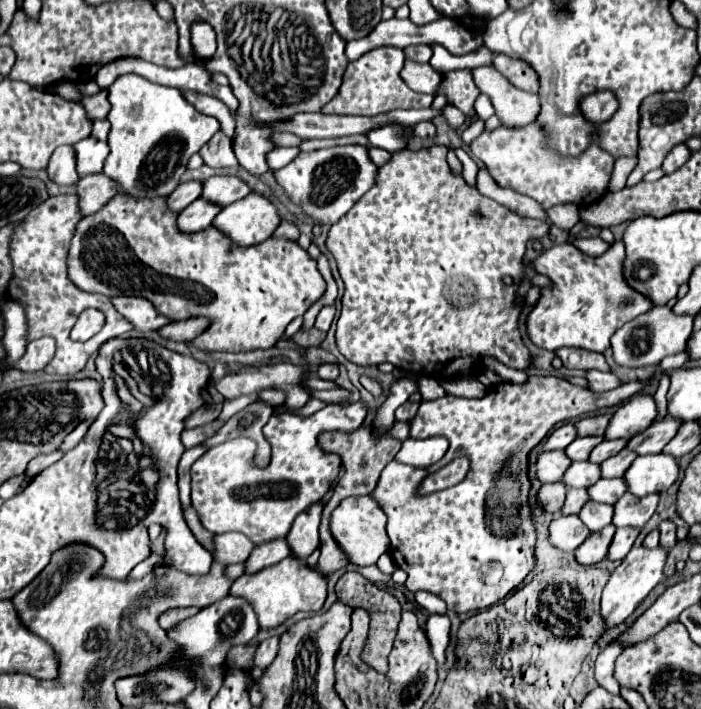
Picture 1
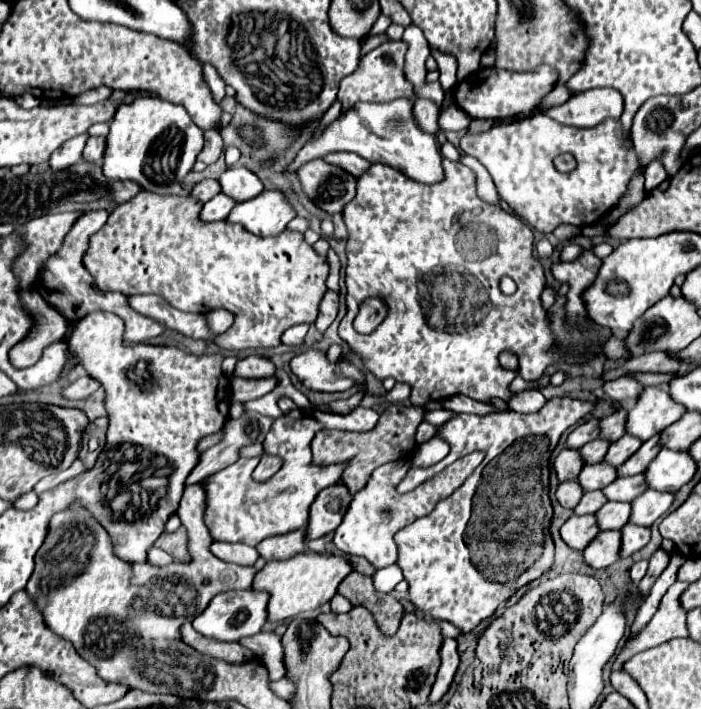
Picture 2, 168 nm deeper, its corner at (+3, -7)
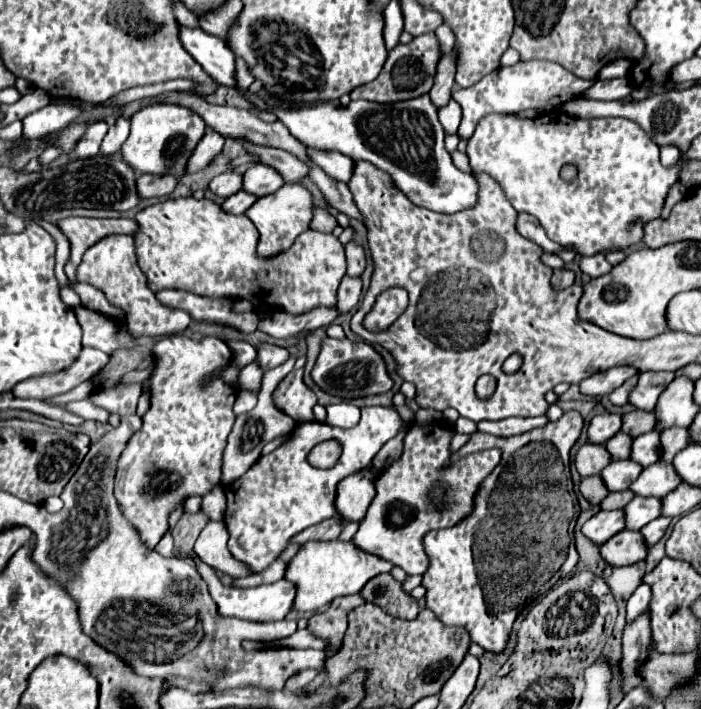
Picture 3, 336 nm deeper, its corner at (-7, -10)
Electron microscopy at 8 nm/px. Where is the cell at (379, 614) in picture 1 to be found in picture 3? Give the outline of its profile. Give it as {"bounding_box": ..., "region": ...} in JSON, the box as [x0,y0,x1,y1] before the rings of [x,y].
{"bounding_box":[359,574,419,620],"region":[[[379,574],[371,578],[359,594],[365,598],[365,602],[383,608],[389,616],[413,620],[419,612],[419,606],[407,592],[403,592],[403,588],[399,592],[399,584],[401,582],[397,582],[391,574]]]}

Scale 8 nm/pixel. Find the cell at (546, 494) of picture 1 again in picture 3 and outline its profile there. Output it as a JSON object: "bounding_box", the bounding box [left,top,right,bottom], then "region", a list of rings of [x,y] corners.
{"bounding_box":[579,476,609,504],"region":[[[589,476],[589,478],[583,478],[581,480],[581,486],[579,486],[579,492],[581,496],[589,502],[589,504],[601,504],[601,500],[609,494],[609,490],[605,488],[603,480],[599,476]]]}

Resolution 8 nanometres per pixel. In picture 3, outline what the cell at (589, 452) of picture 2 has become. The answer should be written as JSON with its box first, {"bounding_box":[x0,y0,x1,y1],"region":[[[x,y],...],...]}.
{"bounding_box":[605,432,631,460],"region":[[[617,432],[611,440],[605,442],[605,448],[607,448],[607,452],[611,452],[613,460],[625,460],[625,458],[629,458],[631,436],[627,436],[623,432]]]}

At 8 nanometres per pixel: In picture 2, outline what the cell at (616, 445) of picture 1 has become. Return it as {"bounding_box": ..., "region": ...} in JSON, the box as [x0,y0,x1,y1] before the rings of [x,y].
{"bounding_box":[605,435,643,467],"region":[[[623,435],[619,441],[611,443],[609,453],[605,455],[605,461],[611,463],[611,465],[615,465],[615,467],[619,467],[621,463],[625,463],[641,447],[641,443],[643,441],[637,439],[637,437],[633,437],[633,435]]]}

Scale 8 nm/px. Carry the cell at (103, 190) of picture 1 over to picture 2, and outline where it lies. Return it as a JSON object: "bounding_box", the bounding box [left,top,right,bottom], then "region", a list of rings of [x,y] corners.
{"bounding_box":[109,181,141,203],"region":[[[111,181],[109,187],[113,189],[113,199],[117,203],[125,203],[141,191],[141,185],[135,183],[135,181]]]}

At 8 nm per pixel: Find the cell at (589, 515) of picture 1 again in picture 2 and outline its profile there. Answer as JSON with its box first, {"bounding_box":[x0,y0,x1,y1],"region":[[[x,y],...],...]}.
{"bounding_box":[597,501,631,531],"region":[[[609,501],[597,511],[597,523],[601,525],[601,531],[605,529],[621,529],[627,525],[631,517],[631,503],[619,503],[619,501]]]}

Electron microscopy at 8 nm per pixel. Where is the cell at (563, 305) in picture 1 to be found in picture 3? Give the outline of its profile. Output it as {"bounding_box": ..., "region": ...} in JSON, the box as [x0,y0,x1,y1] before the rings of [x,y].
{"bounding_box":[579,254,611,278],"region":[[[595,254],[595,256],[583,256],[579,262],[581,272],[589,274],[591,278],[599,278],[611,270],[611,264],[605,260],[605,254]]]}

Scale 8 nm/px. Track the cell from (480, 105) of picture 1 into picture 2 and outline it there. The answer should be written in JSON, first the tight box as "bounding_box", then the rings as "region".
{"bounding_box":[453,65,557,119],"region":[[[539,65],[531,71],[511,71],[511,69],[497,69],[497,67],[480,68],[453,89],[455,105],[471,115],[473,119],[507,119],[519,113],[527,113],[537,109],[539,101],[551,93],[557,83],[557,69],[551,65]]]}

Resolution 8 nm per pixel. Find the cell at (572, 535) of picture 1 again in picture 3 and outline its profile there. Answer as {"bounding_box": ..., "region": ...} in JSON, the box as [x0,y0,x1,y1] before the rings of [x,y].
{"bounding_box":[583,510,625,544],"region":[[[611,510],[611,512],[597,512],[583,524],[583,536],[587,536],[593,544],[605,544],[611,536],[621,532],[625,528],[623,510]]]}

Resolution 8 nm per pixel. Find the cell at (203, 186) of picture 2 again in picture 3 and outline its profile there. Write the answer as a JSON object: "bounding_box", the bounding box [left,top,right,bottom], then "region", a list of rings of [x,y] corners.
{"bounding_box":[209,170,243,198],"region":[[[229,170],[229,172],[225,172],[225,174],[215,176],[215,178],[211,180],[211,184],[209,184],[209,190],[211,190],[215,196],[227,198],[227,196],[231,196],[231,194],[235,194],[235,192],[241,190],[241,182],[243,182],[241,174]]]}

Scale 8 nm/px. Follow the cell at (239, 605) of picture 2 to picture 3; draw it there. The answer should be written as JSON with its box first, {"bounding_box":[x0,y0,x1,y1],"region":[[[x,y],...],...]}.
{"bounding_box":[199,564,295,622],"region":[[[199,564],[199,574],[209,584],[209,592],[219,606],[219,614],[225,618],[241,618],[241,620],[249,620],[249,622],[277,622],[277,620],[283,620],[293,606],[295,586],[287,580],[263,584],[257,588],[245,588],[245,590],[243,588],[229,588],[229,586],[223,586],[217,590],[217,584],[221,584],[221,582],[217,576],[213,576],[213,570],[209,566]]]}

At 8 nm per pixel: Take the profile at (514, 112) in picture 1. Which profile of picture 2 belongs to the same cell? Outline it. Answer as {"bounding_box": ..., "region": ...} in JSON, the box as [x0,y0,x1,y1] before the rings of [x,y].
{"bounding_box":[539,83,573,109],"region":[[[561,83],[561,85],[555,85],[553,93],[549,93],[549,97],[545,97],[545,101],[541,101],[539,109],[551,107],[551,105],[561,105],[561,103],[565,103],[565,101],[567,101],[571,95],[573,95],[573,93],[569,91],[569,87],[567,87],[565,83]]]}

